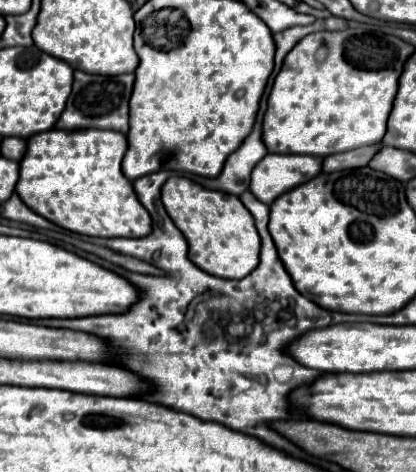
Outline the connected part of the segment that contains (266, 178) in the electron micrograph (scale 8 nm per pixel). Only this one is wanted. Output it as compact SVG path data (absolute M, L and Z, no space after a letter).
M266 155L252 171L250 191L258 201L270 205L280 193L310 181L320 173L322 159L310 155Z

